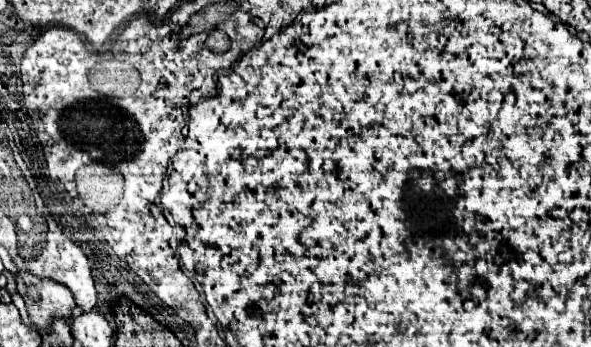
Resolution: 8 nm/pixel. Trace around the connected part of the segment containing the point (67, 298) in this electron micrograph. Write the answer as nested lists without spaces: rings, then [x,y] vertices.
[[[28,271],[20,273],[18,277],[22,277],[18,291],[26,301],[26,309],[34,327],[50,331],[56,319],[72,319],[72,309],[76,307],[76,301],[66,285],[52,279],[38,279]]]

